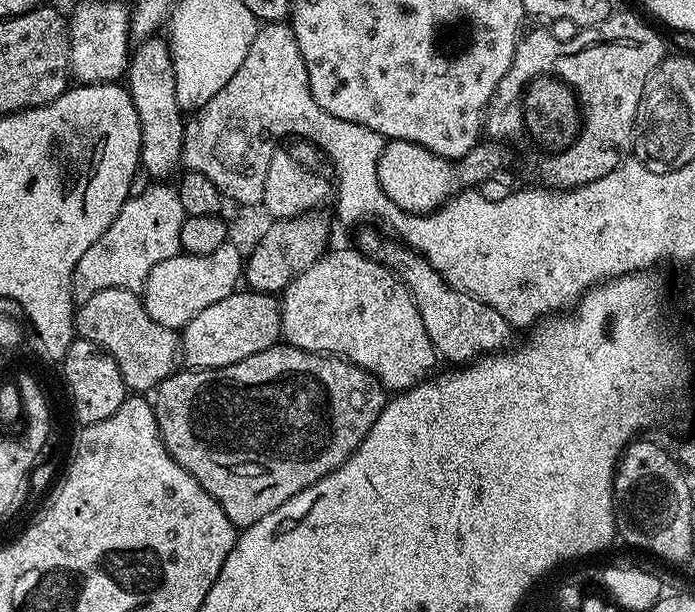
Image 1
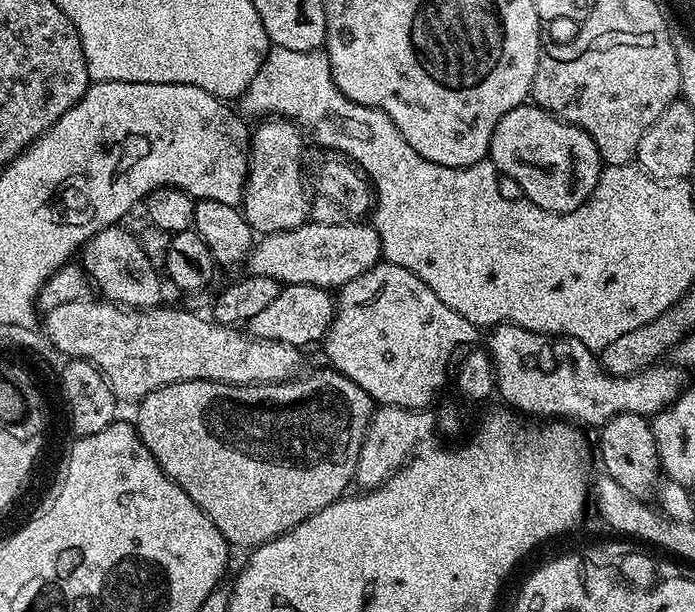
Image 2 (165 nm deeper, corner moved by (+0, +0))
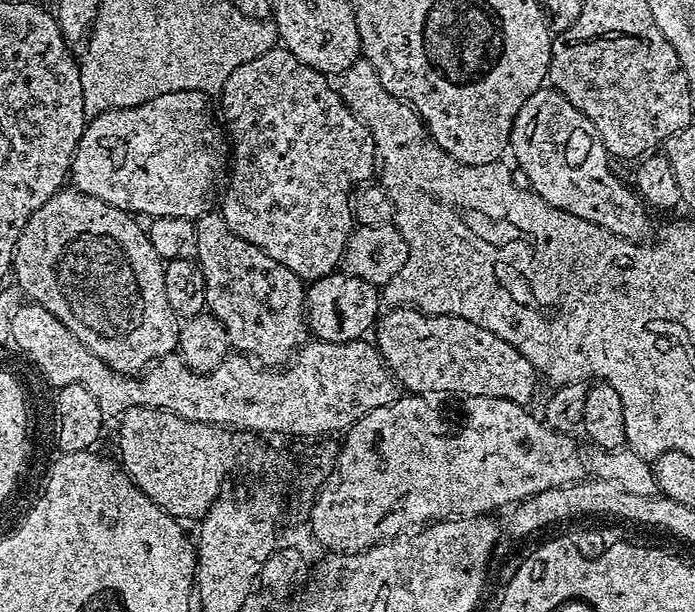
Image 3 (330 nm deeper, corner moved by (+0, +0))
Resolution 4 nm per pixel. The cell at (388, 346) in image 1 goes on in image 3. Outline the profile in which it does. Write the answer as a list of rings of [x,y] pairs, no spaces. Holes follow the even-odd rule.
[[[396,306],[381,315],[374,329],[380,357],[408,394],[449,392],[452,396],[506,398],[531,405],[538,373],[535,366],[498,334],[457,316],[428,316],[417,308]]]

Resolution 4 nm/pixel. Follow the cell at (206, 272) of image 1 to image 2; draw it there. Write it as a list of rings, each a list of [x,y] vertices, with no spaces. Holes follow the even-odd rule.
[[[305,222],[302,227],[285,232],[261,235],[246,261],[246,268],[254,276],[272,276],[286,284],[309,284],[329,290],[339,290],[346,282],[366,274],[381,263],[380,239],[371,223],[349,222],[322,225]]]

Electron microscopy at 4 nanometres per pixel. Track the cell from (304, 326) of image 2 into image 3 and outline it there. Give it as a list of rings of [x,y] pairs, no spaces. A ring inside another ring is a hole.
[[[347,274],[324,276],[307,285],[306,315],[311,335],[317,341],[358,340],[367,337],[375,329],[382,315],[382,292],[377,285],[357,276]]]

